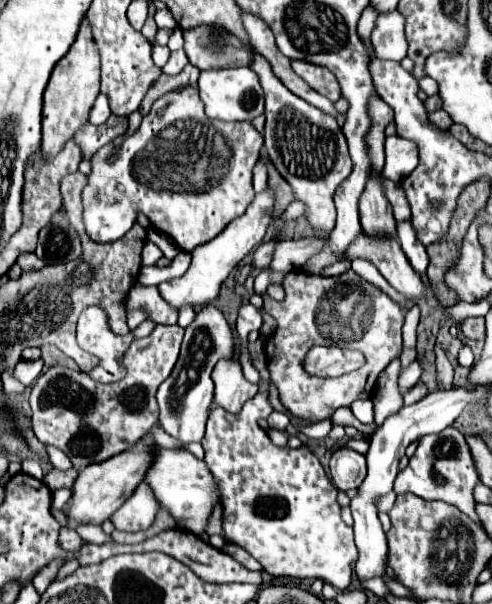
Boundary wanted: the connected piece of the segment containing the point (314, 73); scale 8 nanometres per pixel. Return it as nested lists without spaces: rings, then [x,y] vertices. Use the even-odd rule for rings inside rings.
[[[292,61],[292,69],[296,75],[300,75],[314,91],[318,91],[320,95],[328,97],[330,101],[338,101],[340,99],[340,89],[338,89],[338,81],[334,77],[334,73],[330,73],[326,67],[308,63],[308,61]]]

